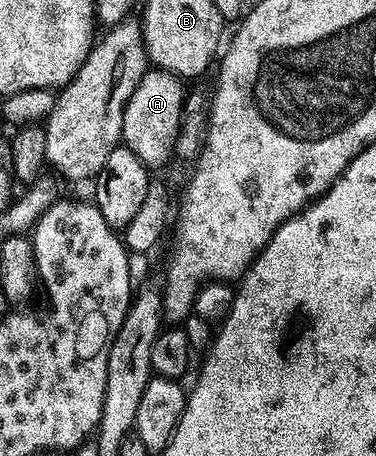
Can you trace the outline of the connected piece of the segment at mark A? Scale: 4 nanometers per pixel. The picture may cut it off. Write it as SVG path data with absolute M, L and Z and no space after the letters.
M157 68L147 69L145 76L136 84L136 92L128 100L124 108L124 124L122 125L122 142L137 156L148 168L162 166L176 154L178 145L178 129L182 127L182 116L184 113L184 93L182 94L183 79L176 74L169 74L167 70Z

